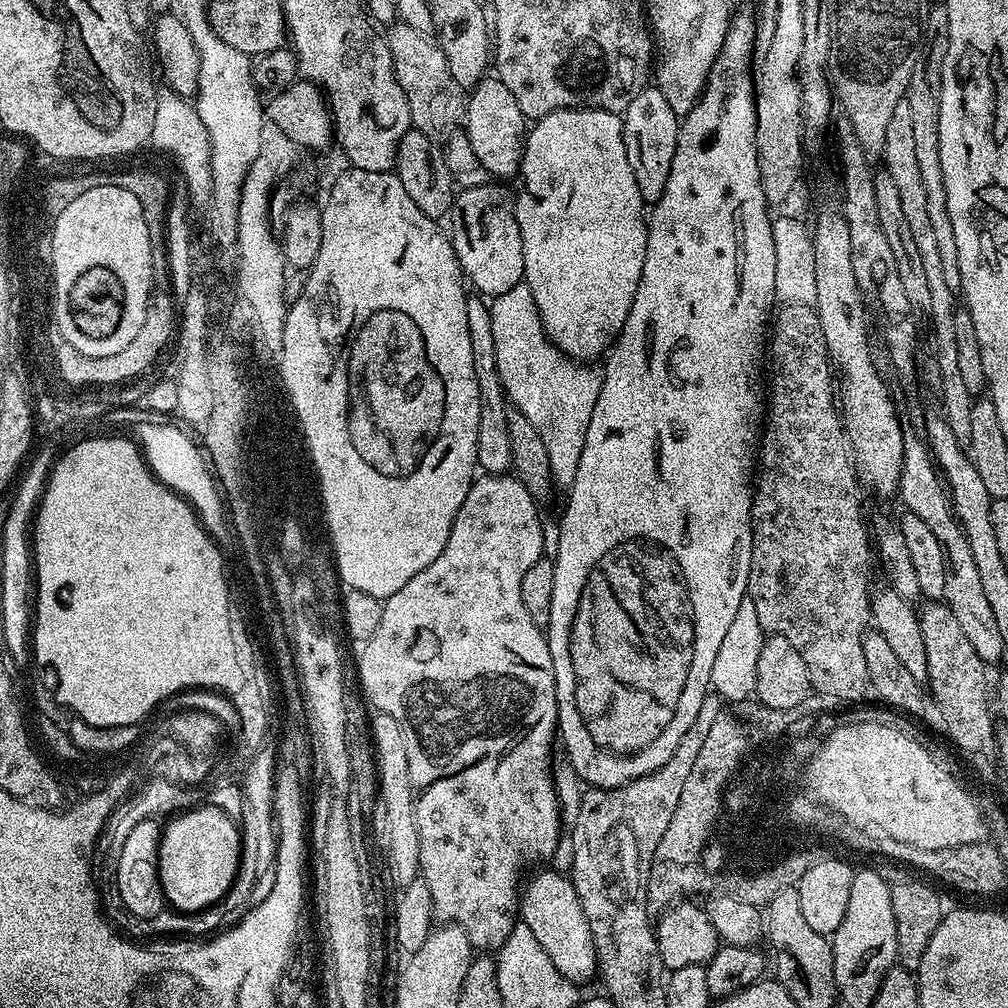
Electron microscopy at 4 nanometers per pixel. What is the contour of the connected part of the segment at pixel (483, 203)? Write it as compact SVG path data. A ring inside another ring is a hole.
M488 183L492 184L476 184L457 191L450 213L450 239L465 281L471 287L473 284L481 297L495 298L523 281L524 255L513 193L500 185L503 183Z

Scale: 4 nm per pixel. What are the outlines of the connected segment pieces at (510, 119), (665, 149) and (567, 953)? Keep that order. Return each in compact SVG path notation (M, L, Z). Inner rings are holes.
M485 78L471 89L462 117L462 128L468 131L468 144L476 160L489 172L489 177L515 177L520 171L526 139L526 117L514 102L514 94L498 78Z
M655 86L644 88L634 94L634 102L626 106L622 113L624 122L624 141L626 142L626 158L630 158L630 170L634 170L634 182L638 182L638 194L642 194L645 205L651 206L662 198L662 190L666 190L666 178L670 178L670 162L674 162L676 135L680 129L681 117L670 110L670 102L662 95L662 90Z
M553 870L540 872L537 876L529 875L520 893L519 919L530 926L546 955L556 965L562 975L575 982L583 982L597 975L596 951L594 938L590 934L590 922L586 922L586 910L582 910L582 902L578 898L578 890L574 890L571 879L567 875Z

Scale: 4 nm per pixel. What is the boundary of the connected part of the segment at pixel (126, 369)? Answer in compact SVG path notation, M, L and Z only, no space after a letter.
M141 176L137 181L132 181L129 187L132 188L130 194L134 194L134 198L138 198L138 202L142 206L142 214L146 218L146 230L150 230L150 246L155 259L160 290L156 290L156 300L150 300L150 308L146 310L146 325L138 330L136 337L130 341L130 346L118 350L118 354L106 354L106 358L90 358L86 354L74 350L74 346L69 344L60 347L60 365L64 374L68 376L69 380L83 381L87 386L93 386L97 380L123 379L124 376L128 377L128 375L140 371L145 364L148 364L148 361L152 360L152 356L155 356L171 327L172 293L164 290L164 260L168 256L164 230L168 223L170 200L164 197L164 184L161 184L160 180L153 176Z

